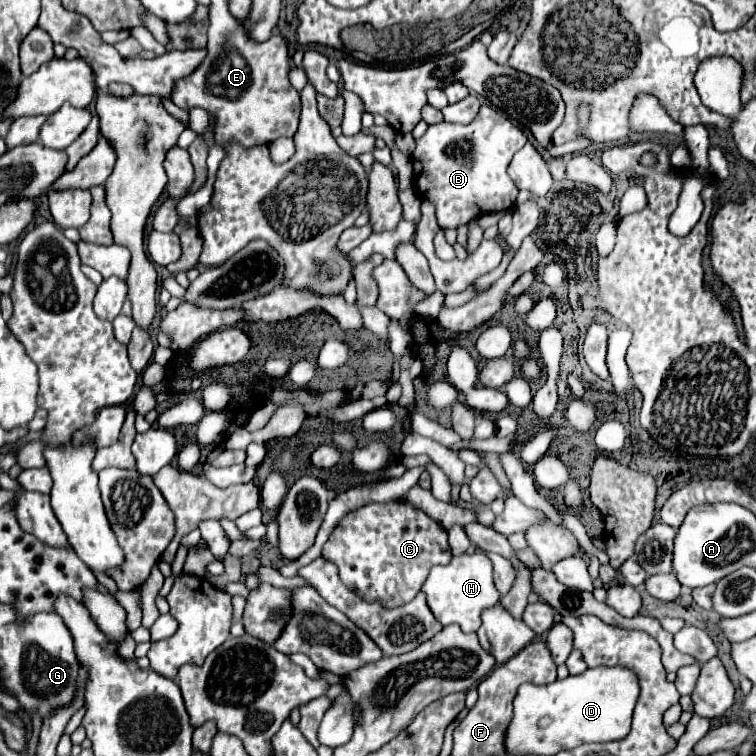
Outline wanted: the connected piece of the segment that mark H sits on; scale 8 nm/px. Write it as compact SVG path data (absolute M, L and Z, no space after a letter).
M484 551L466 553L454 557L448 565L438 565L430 571L422 591L426 593L428 607L442 625L458 623L464 633L478 631L482 611L494 607L500 601L500 591L494 585L494 567Z

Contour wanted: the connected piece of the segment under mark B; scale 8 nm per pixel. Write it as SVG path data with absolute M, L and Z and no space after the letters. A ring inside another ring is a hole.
M483 104L470 125L438 123L416 141L412 165L416 175L416 191L430 199L436 207L436 219L442 229L458 227L470 219L514 207L518 187L508 175L512 155L526 143L526 133L496 107ZM468 147L468 151L464 151Z

